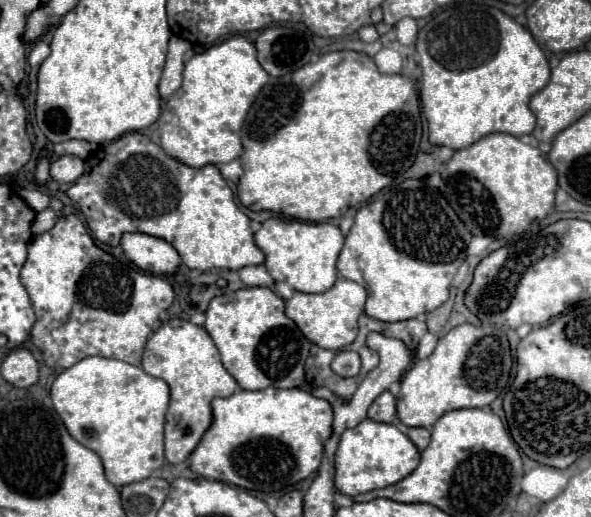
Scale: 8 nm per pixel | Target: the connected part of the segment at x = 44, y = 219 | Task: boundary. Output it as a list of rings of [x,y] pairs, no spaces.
[[[44,209],[44,211],[40,211],[38,215],[36,215],[36,219],[34,219],[34,225],[32,225],[32,233],[34,235],[40,235],[40,233],[44,233],[44,231],[48,231],[48,229],[52,229],[52,225],[56,223],[56,211],[54,209]]]

